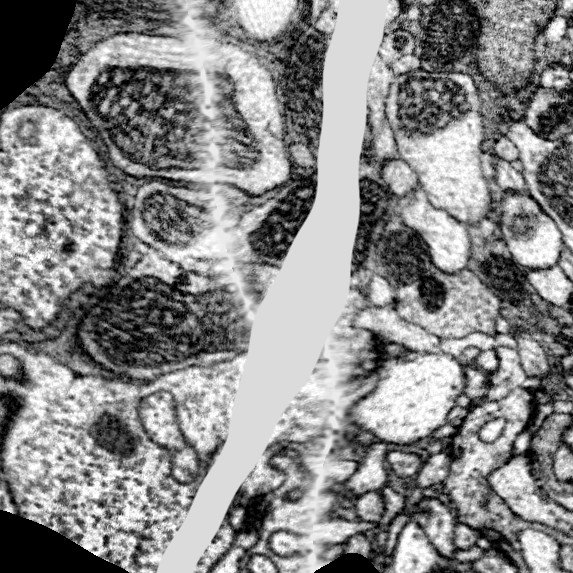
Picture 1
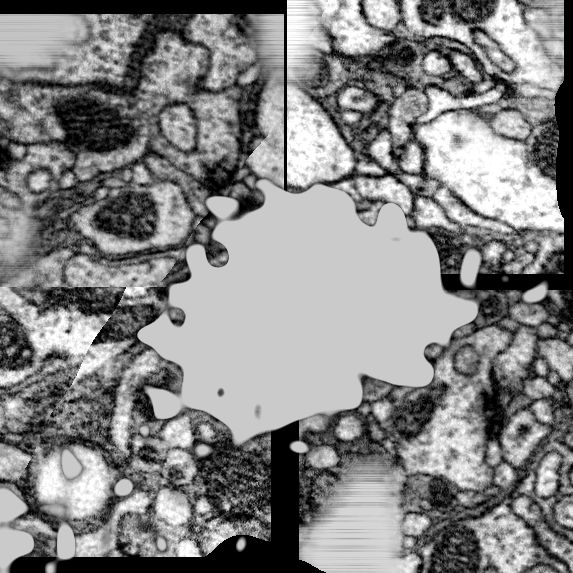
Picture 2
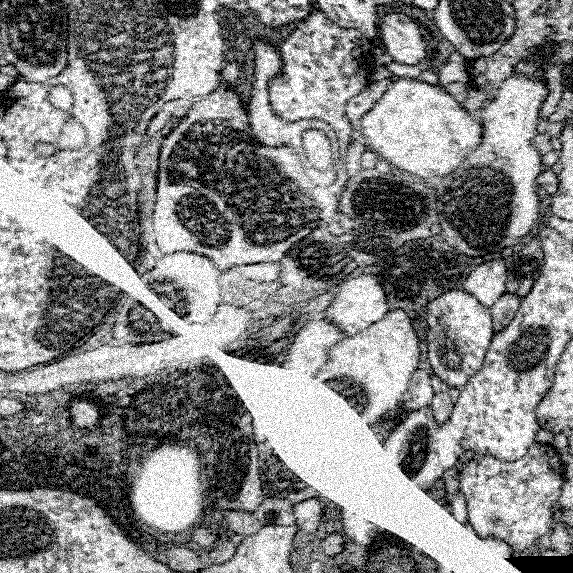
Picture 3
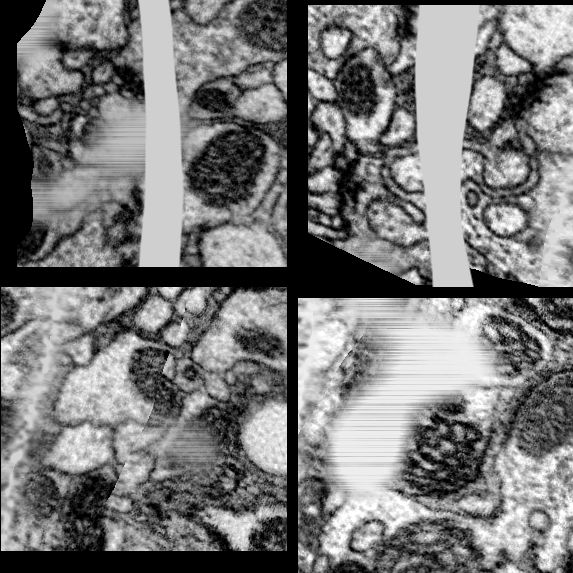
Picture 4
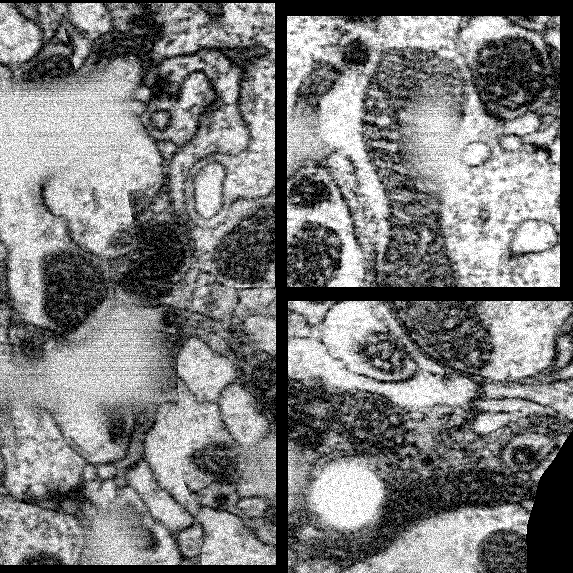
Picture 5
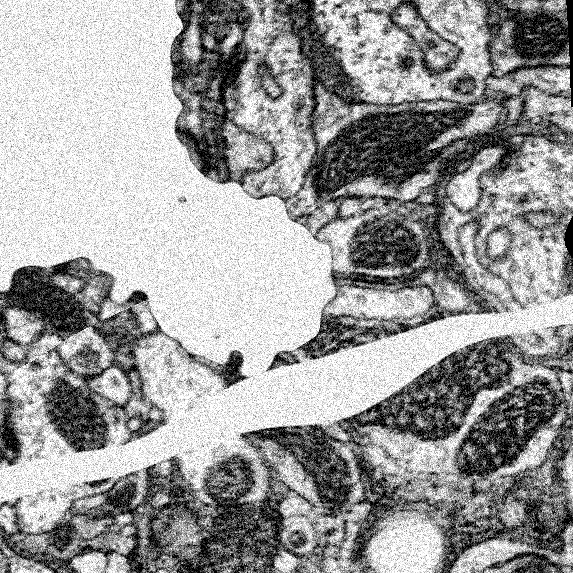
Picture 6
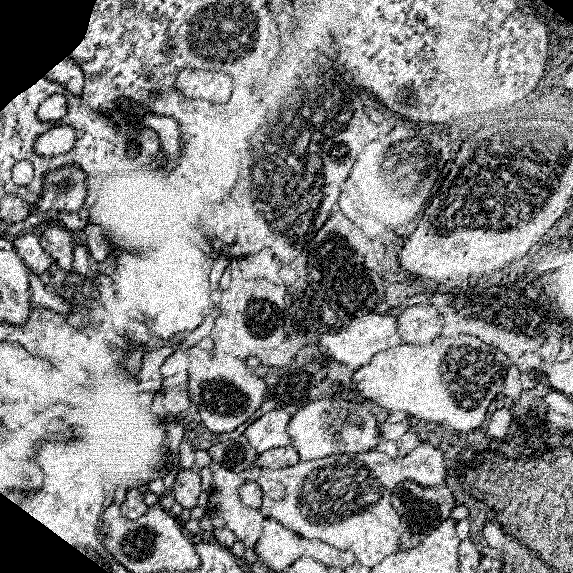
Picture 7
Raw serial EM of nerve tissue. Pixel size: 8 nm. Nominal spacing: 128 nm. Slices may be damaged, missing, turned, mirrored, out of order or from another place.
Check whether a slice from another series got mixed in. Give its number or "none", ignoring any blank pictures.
none

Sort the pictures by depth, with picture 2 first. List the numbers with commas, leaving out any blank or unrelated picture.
2, 6, 1, 7, 4, 3, 5

